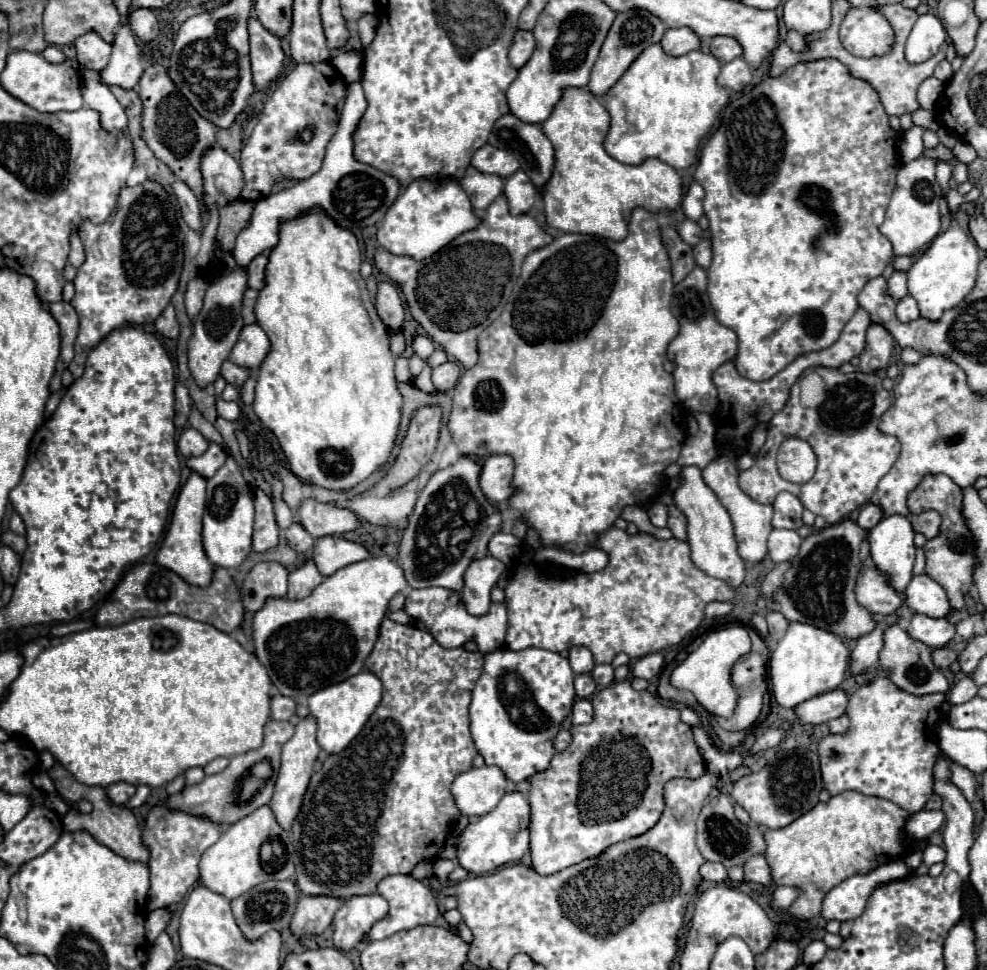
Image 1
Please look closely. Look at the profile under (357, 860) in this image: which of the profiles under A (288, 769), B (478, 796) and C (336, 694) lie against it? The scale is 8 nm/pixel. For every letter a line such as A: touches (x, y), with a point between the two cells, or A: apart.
A: touches (302, 798)
B: touches (450, 789)
C: touches (370, 715)

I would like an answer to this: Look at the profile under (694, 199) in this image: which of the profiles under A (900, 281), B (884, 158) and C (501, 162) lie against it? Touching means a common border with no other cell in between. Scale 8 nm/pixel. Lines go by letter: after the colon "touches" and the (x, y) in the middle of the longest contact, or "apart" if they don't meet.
A: apart
B: touches (704, 195)
C: apart

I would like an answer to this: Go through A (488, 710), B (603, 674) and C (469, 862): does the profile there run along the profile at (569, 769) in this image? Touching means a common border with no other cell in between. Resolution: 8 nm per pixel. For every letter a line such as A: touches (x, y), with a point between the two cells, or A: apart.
A: touches (547, 767)
B: touches (606, 686)
C: touches (529, 822)

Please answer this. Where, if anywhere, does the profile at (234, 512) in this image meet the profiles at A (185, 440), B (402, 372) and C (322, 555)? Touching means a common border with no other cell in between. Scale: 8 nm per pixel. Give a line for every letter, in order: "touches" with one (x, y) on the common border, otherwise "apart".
A: apart
B: apart
C: apart

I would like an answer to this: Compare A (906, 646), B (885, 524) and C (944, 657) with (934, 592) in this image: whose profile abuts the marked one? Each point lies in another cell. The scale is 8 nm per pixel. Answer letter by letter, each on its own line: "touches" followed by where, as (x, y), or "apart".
A: apart
B: touches (908, 583)
C: apart

